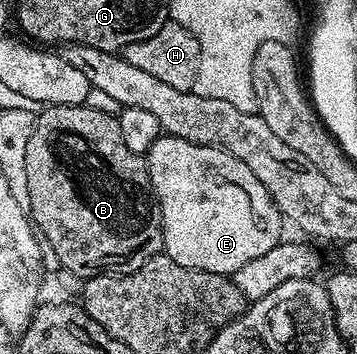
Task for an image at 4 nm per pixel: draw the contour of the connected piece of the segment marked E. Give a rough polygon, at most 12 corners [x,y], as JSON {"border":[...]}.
{"border":[[159,136],[146,161],[163,253],[231,276],[281,242],[228,150]]}

